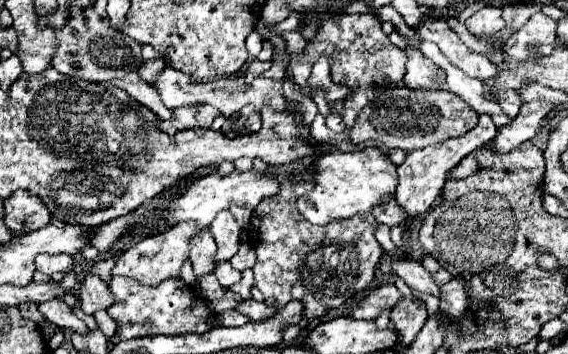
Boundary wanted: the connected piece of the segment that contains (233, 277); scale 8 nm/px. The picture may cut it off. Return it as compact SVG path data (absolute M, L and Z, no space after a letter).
M229 261L219 262L215 268L214 274L224 289L229 285L238 283L241 279L241 272L235 271Z

